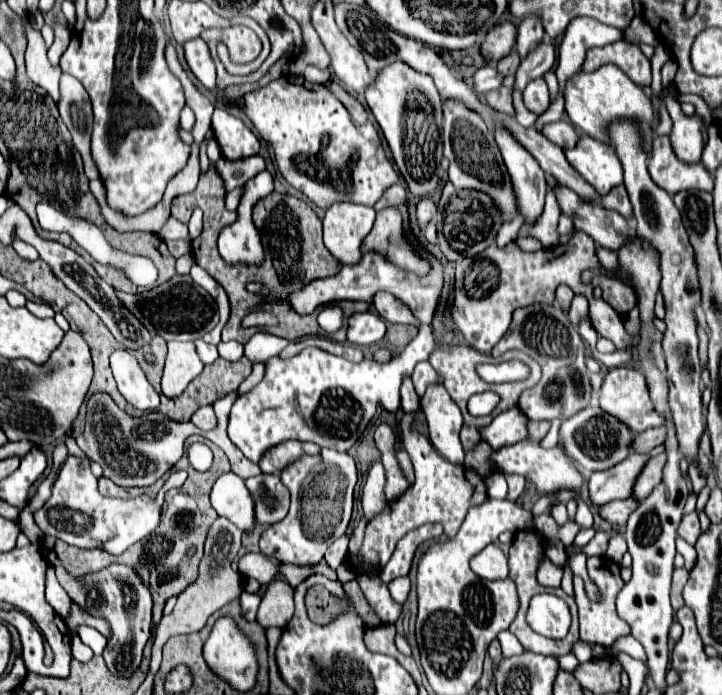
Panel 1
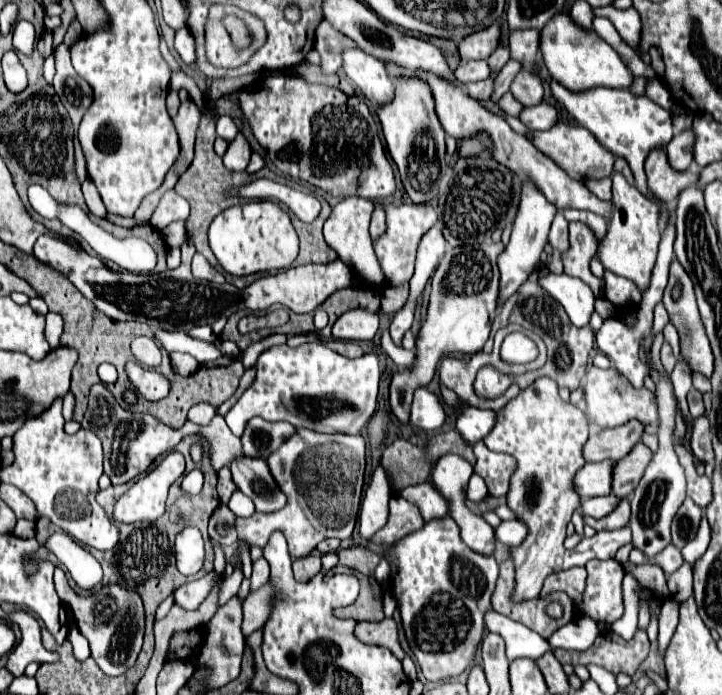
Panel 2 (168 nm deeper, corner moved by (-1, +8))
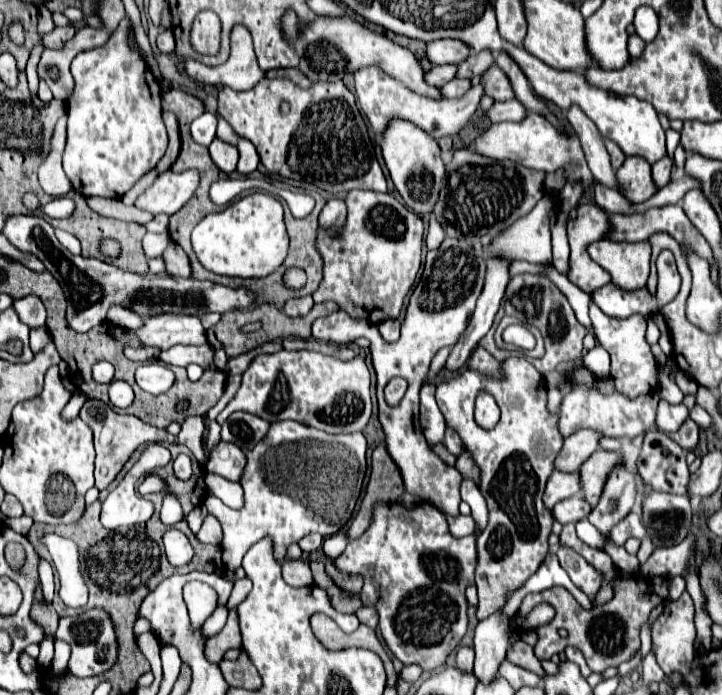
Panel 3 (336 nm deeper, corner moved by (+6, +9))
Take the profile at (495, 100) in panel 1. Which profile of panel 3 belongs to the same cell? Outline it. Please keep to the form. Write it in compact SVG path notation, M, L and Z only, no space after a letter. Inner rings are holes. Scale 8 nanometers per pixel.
M455 78L445 88L441 88L441 92L445 94L445 98L461 98L469 88L471 88L471 80L469 78Z

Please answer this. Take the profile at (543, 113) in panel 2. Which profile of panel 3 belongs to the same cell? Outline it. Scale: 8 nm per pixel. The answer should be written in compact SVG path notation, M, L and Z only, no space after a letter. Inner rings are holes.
M519 100L495 102L493 108L487 112L489 122L521 122L527 116L527 108Z

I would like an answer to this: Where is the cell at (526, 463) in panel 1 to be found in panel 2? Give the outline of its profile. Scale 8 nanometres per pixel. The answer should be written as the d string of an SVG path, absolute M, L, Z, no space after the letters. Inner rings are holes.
M538 377L530 387L522 389L518 397L506 403L504 409L496 411L496 425L492 433L482 439L490 451L508 453L516 459L516 469L506 493L506 505L514 511L516 519L528 527L526 539L516 547L508 547L508 555L514 561L516 587L512 591L512 599L516 599L516 603L538 597L542 583L550 573L558 573L574 565L586 565L590 559L614 559L616 551L632 541L630 527L622 527L584 537L570 551L562 545L572 511L580 507L580 497L570 489L570 477L574 477L576 467L586 463L582 457L586 439L588 421L584 411L562 401L556 383L548 377Z

